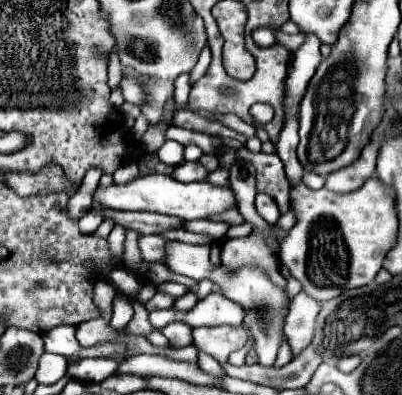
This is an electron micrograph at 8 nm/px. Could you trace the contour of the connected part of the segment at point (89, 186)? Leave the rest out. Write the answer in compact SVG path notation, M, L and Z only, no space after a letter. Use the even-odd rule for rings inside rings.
M89 170L87 172L87 176L83 178L83 184L81 184L81 190L85 192L85 194L91 194L91 192L95 192L93 188L99 184L99 178L101 178L101 170Z

